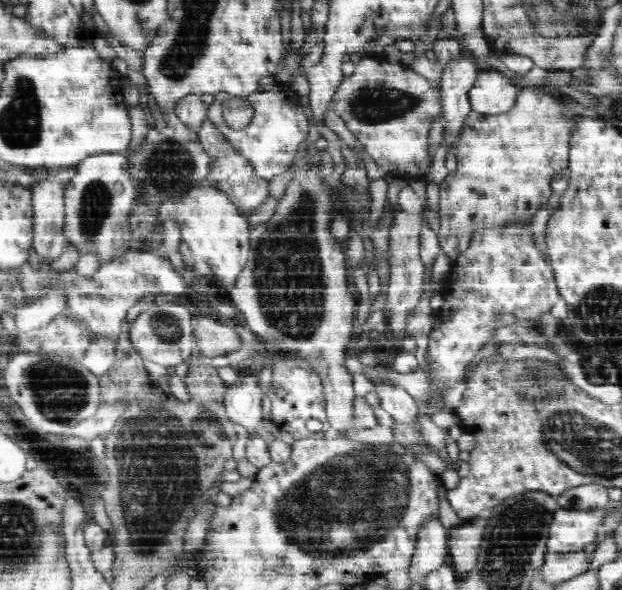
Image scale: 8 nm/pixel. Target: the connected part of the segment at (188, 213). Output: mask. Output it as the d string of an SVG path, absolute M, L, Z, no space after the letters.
M203 182L185 191L181 198L161 203L158 220L174 219L181 229L181 239L186 241L196 260L207 262L213 272L213 281L224 293L232 289L242 273L249 256L250 226L228 194Z

